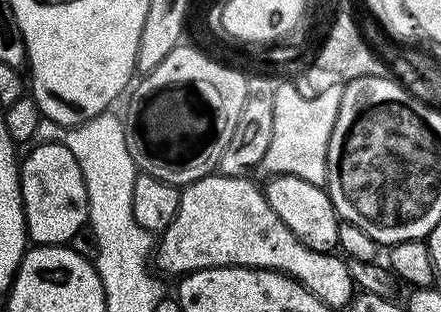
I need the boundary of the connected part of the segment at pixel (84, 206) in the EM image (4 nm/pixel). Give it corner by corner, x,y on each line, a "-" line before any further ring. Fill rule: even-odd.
37,142
33,148
19,162
26,235
34,245
70,243
72,237
86,227
89,218
86,182
79,160
75,160
69,149
58,142

